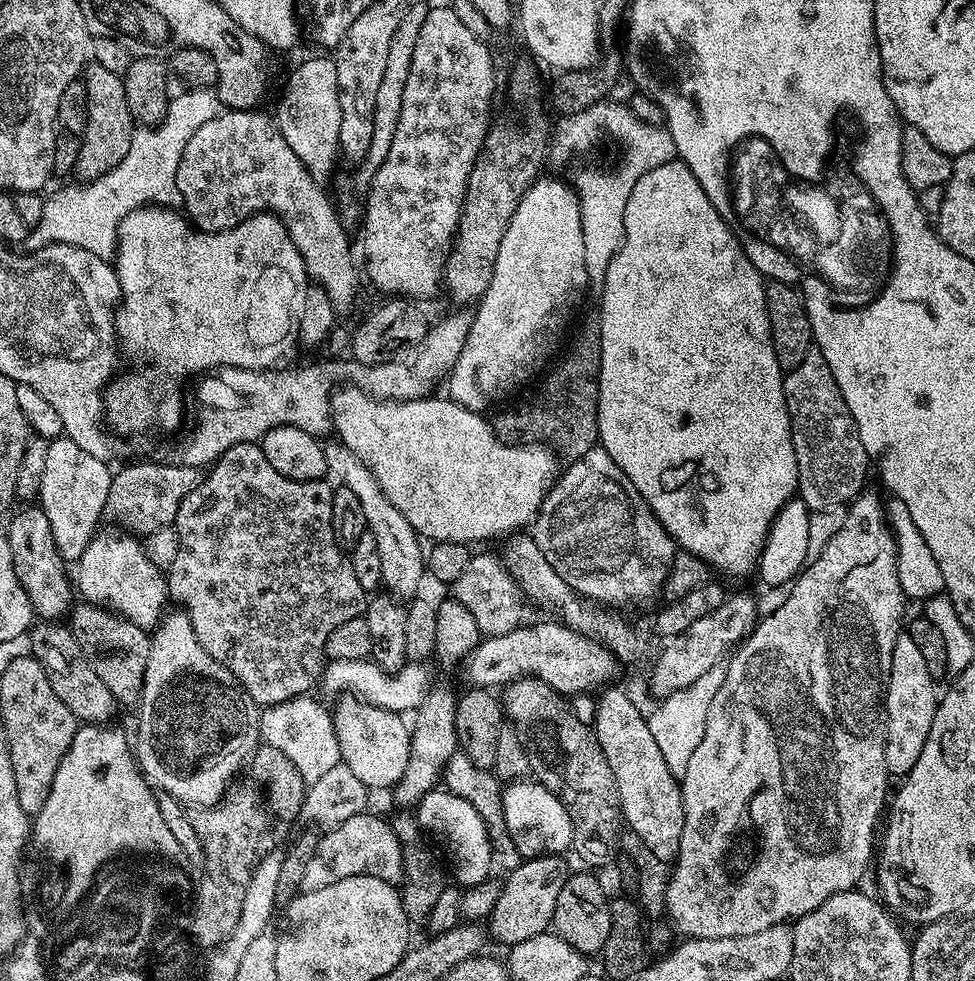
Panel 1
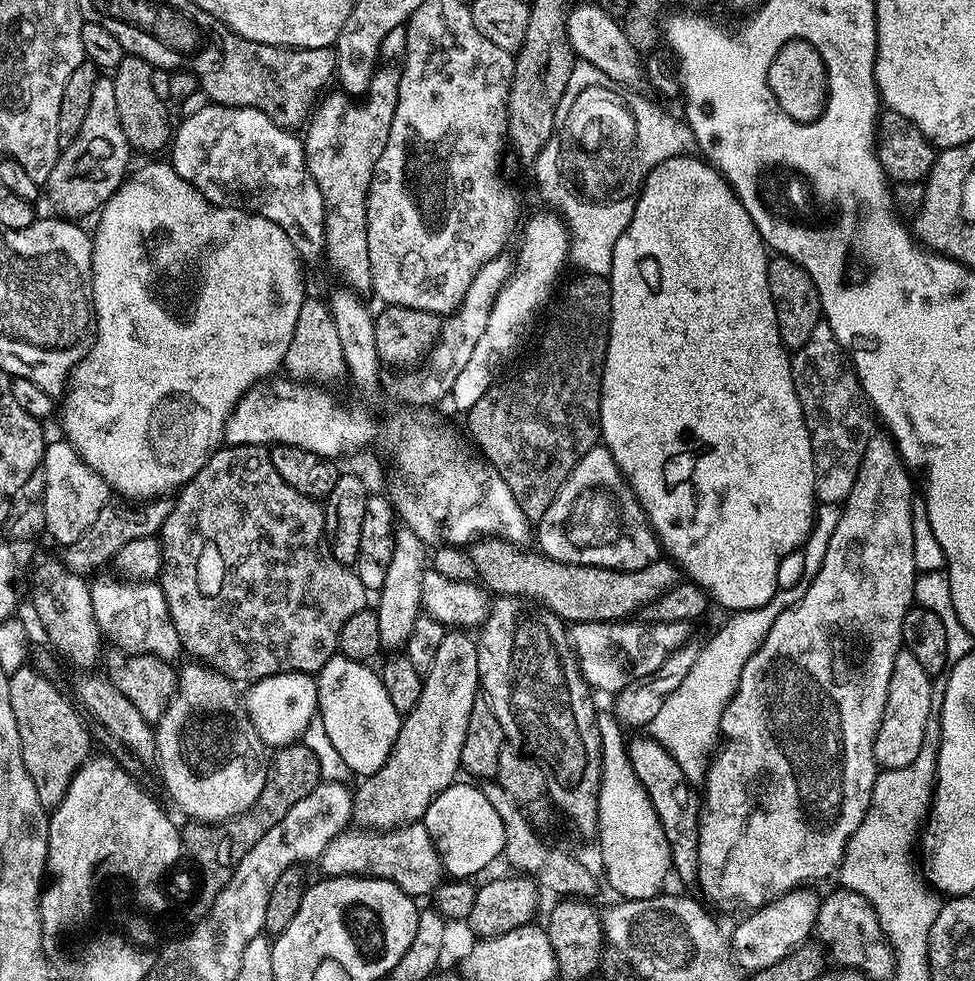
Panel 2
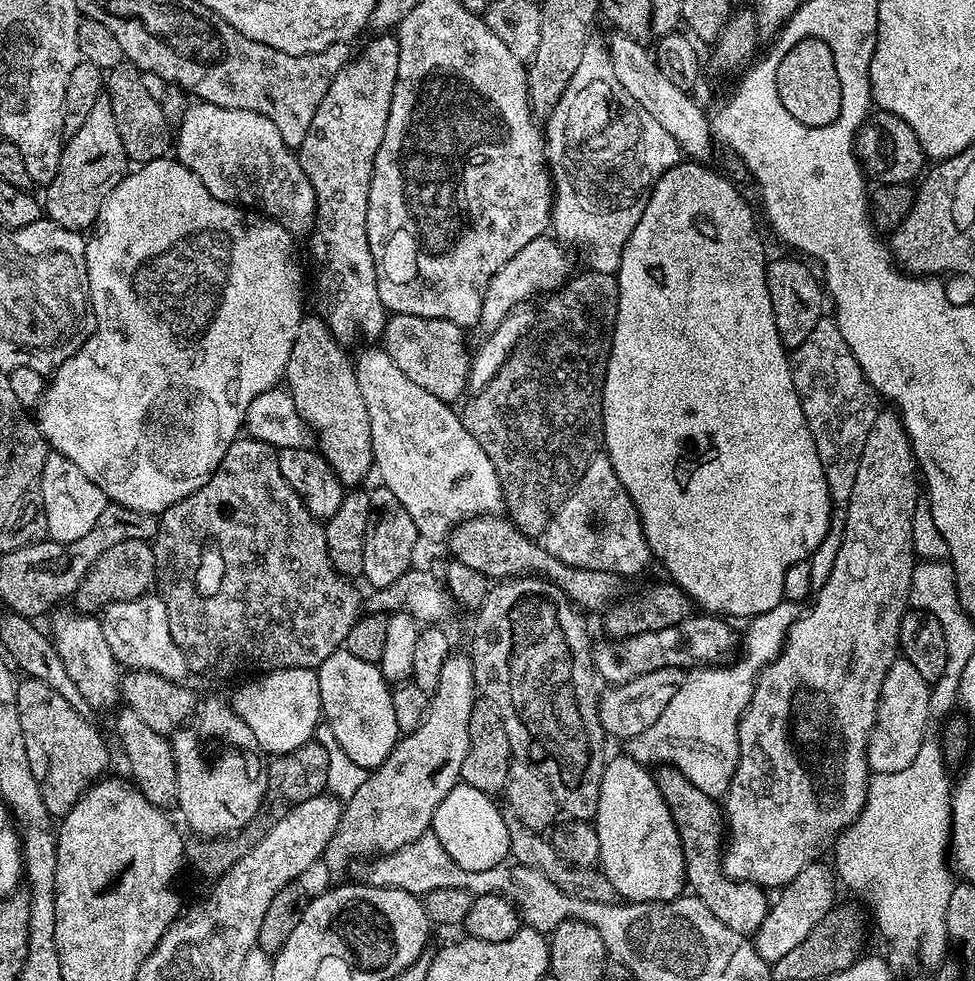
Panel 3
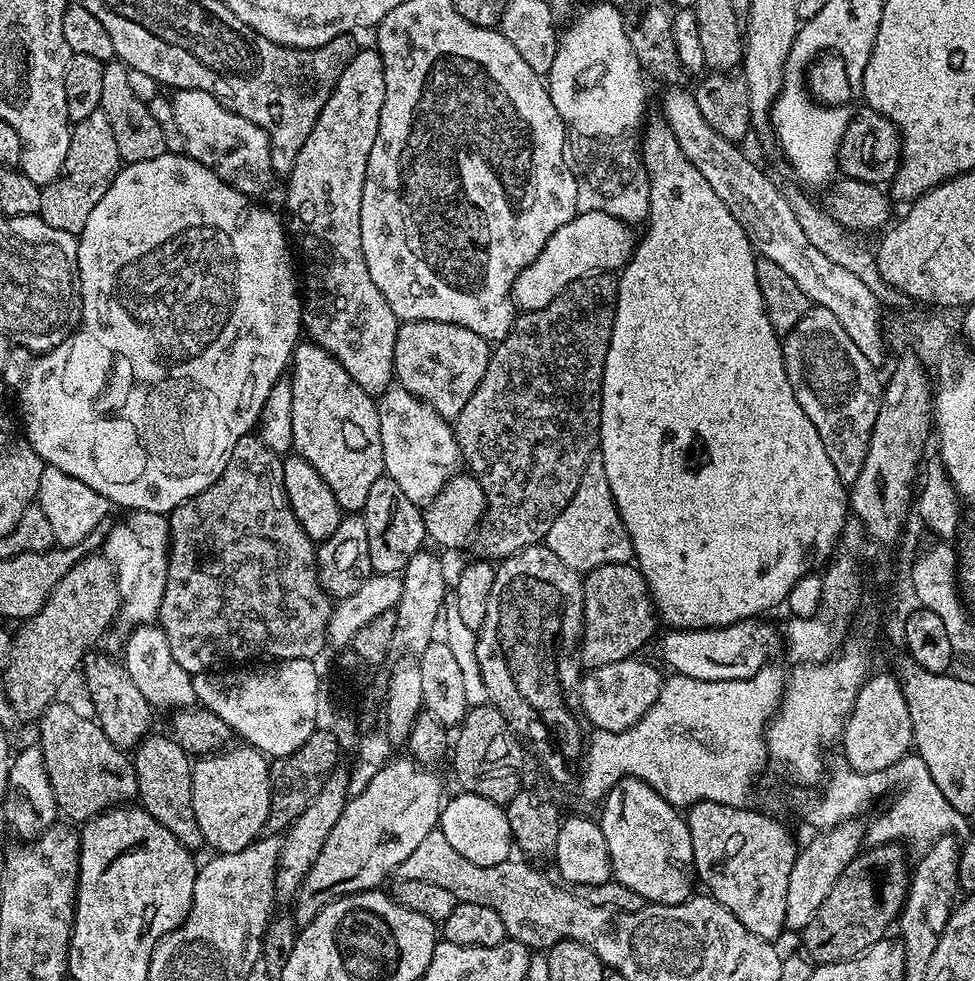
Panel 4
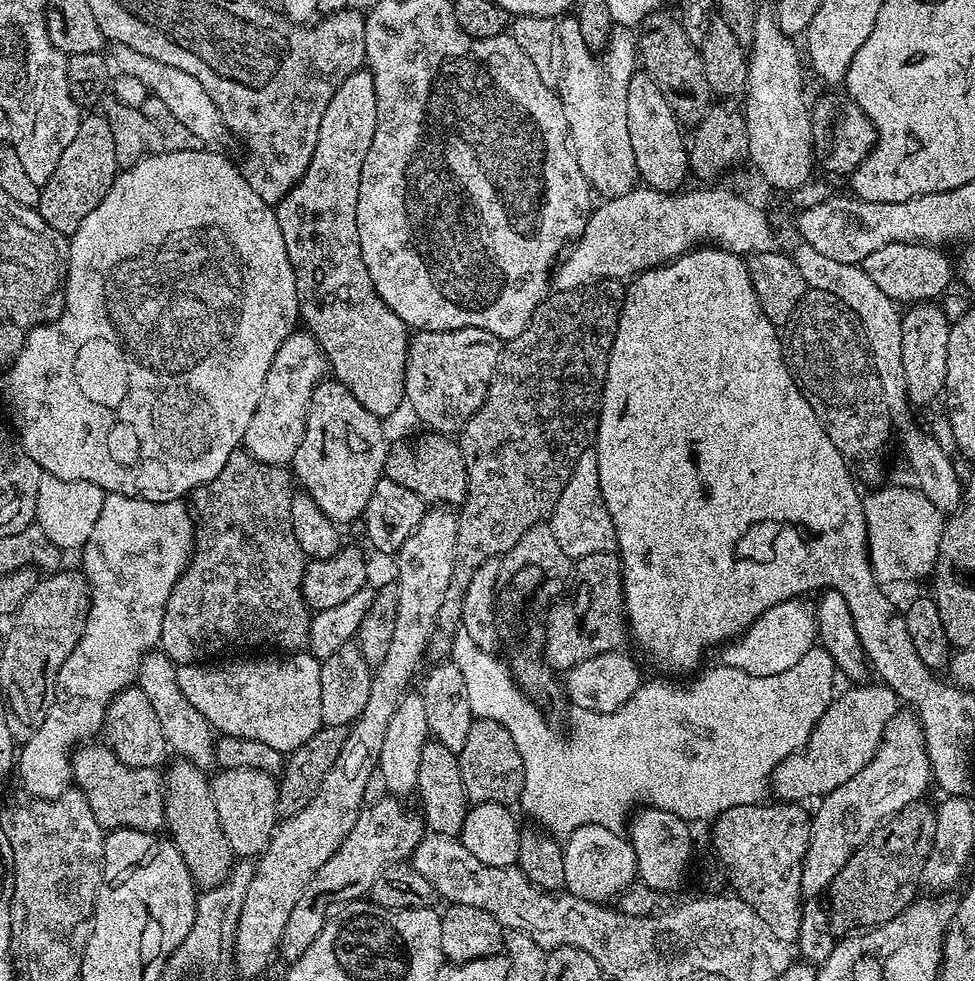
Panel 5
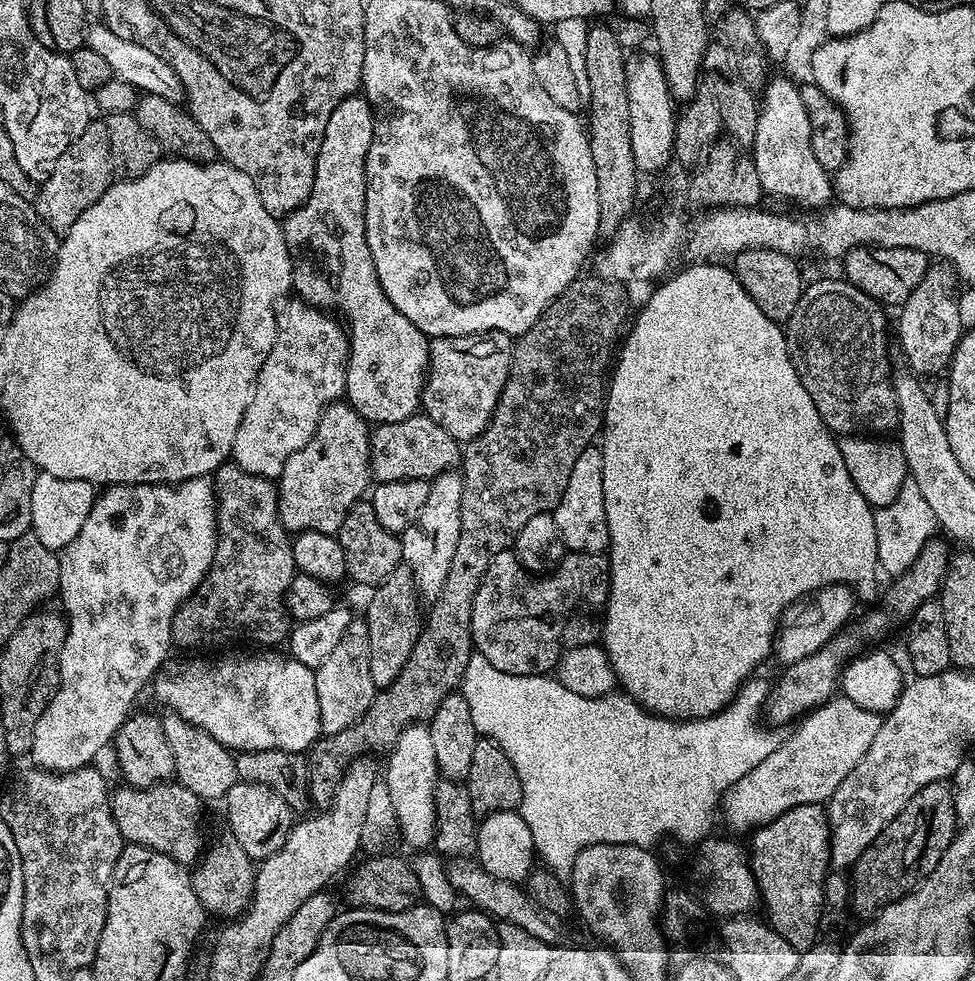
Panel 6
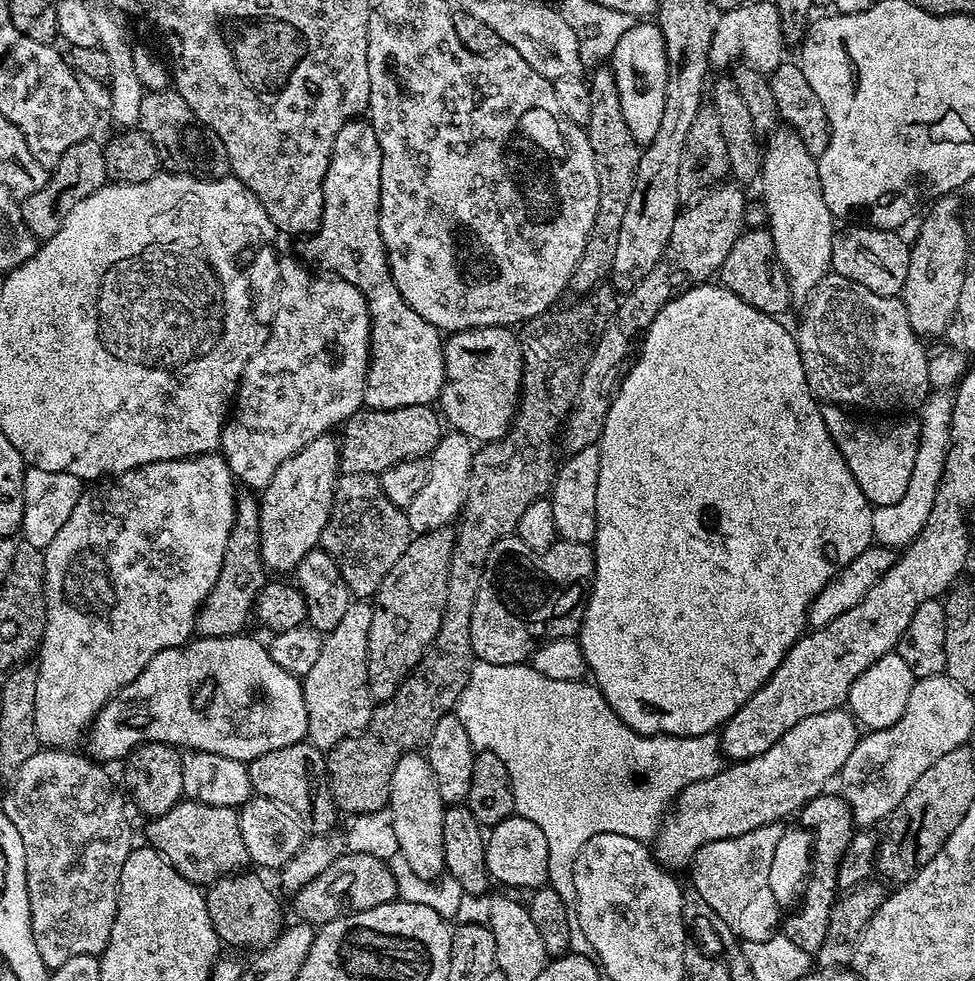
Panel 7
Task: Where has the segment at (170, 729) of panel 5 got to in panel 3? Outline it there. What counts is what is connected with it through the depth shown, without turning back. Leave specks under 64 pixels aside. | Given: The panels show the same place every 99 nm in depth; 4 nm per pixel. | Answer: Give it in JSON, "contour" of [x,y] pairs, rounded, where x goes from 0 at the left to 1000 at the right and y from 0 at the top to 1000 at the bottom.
{"contour":[[[153,606],[136,612],[116,612],[106,621],[103,637],[109,646],[109,654],[113,657],[113,667],[117,667],[117,671],[128,682],[157,685],[166,691],[182,695],[192,694],[195,682],[187,663],[183,663],[178,654],[178,646],[174,646],[170,614],[166,614],[163,607]]]}

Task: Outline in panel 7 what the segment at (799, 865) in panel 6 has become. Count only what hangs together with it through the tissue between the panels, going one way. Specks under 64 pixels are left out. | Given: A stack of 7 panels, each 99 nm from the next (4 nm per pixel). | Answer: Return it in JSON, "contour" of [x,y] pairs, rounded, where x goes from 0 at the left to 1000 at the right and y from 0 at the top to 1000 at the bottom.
{"contour":[[[842,809],[830,815],[818,829],[819,843],[828,845],[833,852],[833,882],[825,898],[825,908],[818,914],[818,920],[803,935],[802,952],[810,956],[823,968],[836,971],[847,956],[847,944],[851,944],[851,928],[859,916],[859,885],[864,871],[872,862],[876,847],[874,827],[865,811],[861,809]]]}

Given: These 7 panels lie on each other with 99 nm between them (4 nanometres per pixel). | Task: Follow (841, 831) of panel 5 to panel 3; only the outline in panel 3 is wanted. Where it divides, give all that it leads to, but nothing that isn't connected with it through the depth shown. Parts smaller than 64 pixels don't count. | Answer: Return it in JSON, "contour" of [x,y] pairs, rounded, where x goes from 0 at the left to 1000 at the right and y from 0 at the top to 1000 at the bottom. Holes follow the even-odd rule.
{"contour":[[[845,879],[828,881],[803,905],[799,906],[800,913],[791,918],[786,936],[782,940],[779,947],[773,951],[773,961],[777,972],[782,978],[794,981],[798,977],[803,977],[809,968],[814,968],[839,944],[839,940],[844,934],[849,933],[855,925],[853,916],[857,913],[858,902],[855,900],[855,889],[849,885]],[[854,901],[854,902],[853,902]]]}

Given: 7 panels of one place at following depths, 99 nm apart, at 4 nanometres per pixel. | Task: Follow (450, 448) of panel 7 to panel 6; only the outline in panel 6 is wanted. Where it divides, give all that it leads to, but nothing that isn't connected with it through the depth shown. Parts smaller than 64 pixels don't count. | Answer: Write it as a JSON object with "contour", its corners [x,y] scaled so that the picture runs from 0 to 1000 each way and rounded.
{"contour":[[[461,479],[451,482],[441,492],[441,504],[437,504],[437,516],[429,520],[429,528],[410,546],[410,566],[413,574],[423,582],[430,611],[442,614],[453,606],[453,597],[457,594],[457,584],[462,582],[462,573],[466,573],[466,560],[470,558],[472,529],[474,528],[474,495],[476,486],[471,480]]]}

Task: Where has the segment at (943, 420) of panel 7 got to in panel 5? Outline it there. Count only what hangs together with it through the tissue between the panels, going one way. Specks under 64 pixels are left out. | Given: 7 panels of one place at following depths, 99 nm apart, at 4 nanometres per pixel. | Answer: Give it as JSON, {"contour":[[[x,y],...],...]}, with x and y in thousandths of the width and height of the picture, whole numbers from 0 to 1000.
{"contour":[[[934,495],[935,497],[907,497],[904,496],[902,499],[904,502],[898,502],[895,504],[895,506],[887,505],[885,507],[886,511],[886,527],[888,528],[888,540],[890,541],[890,568],[892,569],[892,573],[894,574],[894,580],[896,581],[896,585],[898,586],[898,591],[902,593],[905,597],[912,597],[911,595],[931,595],[934,593],[934,591],[944,591],[949,587],[949,589],[955,588],[957,586],[958,580],[960,578],[960,570],[962,569],[962,552],[966,552],[966,540],[968,539],[968,531],[970,529],[969,523],[964,522],[960,519],[958,516],[958,512],[954,512],[949,508],[948,503],[944,501],[943,496]]]}

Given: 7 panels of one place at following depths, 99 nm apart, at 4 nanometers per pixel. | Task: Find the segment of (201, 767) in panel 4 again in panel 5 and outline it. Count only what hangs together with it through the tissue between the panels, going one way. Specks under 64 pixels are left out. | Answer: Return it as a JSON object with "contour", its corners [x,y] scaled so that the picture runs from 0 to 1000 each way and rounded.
{"contour":[[[232,783],[223,786],[223,788],[222,792],[219,790],[216,792],[215,800],[219,815],[219,826],[224,828],[224,838],[228,844],[228,850],[243,874],[266,874],[272,862],[277,858],[279,849],[282,848],[285,839],[283,831],[284,792],[278,787],[266,787],[265,785],[256,785],[255,783],[245,783],[244,785]]]}

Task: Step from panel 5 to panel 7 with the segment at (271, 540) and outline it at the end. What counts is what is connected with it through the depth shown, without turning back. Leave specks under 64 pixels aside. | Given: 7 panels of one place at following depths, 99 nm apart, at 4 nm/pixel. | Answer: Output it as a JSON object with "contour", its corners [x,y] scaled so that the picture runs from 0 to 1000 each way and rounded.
{"contour":[[[247,501],[242,507],[242,527],[238,532],[236,548],[232,548],[232,561],[228,565],[228,581],[224,581],[224,593],[219,593],[215,606],[211,606],[207,618],[201,624],[200,643],[205,648],[241,648],[253,641],[250,639],[254,632],[256,636],[263,611],[273,594],[273,580],[267,567],[266,523],[266,509],[257,501]]]}

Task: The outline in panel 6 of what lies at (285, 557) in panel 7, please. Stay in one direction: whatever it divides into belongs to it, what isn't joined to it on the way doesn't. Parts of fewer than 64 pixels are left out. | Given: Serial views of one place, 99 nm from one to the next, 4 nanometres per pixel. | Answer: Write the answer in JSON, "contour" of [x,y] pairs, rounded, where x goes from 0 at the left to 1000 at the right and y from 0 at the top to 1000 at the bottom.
{"contour":[[[346,410],[333,416],[318,451],[293,471],[285,487],[285,524],[296,543],[326,540],[345,546],[355,524],[379,497],[379,433],[360,412]]]}

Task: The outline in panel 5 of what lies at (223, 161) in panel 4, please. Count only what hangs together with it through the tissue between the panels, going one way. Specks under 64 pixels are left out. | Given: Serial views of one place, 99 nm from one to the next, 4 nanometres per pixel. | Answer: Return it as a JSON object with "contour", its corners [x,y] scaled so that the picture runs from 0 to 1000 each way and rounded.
{"contour":[[[119,45],[117,51],[120,70],[123,73],[137,75],[137,80],[145,81],[153,95],[166,100],[166,104],[170,104],[171,110],[174,111],[174,116],[178,116],[178,120],[183,120],[183,124],[187,124],[205,143],[206,148],[226,149],[230,139],[235,138],[235,133],[224,108],[219,108],[219,100],[211,96],[211,91],[208,90],[207,84],[203,84],[203,80],[191,75],[191,71],[183,71],[183,67],[170,67],[170,63],[150,59],[150,55],[142,55],[142,51],[131,49],[127,45]]]}

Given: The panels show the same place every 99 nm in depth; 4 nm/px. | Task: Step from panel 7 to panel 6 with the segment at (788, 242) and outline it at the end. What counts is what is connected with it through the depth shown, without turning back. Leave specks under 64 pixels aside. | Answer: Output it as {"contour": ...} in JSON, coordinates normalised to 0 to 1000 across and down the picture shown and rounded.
{"contour":[[[793,76],[783,90],[777,137],[773,137],[769,158],[785,197],[802,198],[825,214],[840,214],[854,207],[855,183],[835,157],[831,116],[827,116],[827,104],[823,104],[817,83]]]}

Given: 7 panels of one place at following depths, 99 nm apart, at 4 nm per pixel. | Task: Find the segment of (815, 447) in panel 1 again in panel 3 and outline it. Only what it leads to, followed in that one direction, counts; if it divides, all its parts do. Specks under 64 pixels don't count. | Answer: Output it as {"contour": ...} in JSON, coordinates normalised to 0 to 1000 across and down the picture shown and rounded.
{"contour":[[[842,324],[839,332],[831,336],[827,349],[823,349],[823,353],[811,356],[810,366],[814,398],[821,403],[823,422],[831,434],[835,455],[839,459],[839,471],[843,471],[843,483],[847,483],[849,503],[858,515],[869,515],[872,499],[876,499],[876,487],[880,484],[884,455],[888,455],[888,442],[892,442],[892,434],[896,434],[896,426],[901,426],[901,422],[905,419],[904,405],[898,403],[898,399],[884,381],[872,353],[868,353],[868,345],[864,345],[859,336],[856,325]]]}

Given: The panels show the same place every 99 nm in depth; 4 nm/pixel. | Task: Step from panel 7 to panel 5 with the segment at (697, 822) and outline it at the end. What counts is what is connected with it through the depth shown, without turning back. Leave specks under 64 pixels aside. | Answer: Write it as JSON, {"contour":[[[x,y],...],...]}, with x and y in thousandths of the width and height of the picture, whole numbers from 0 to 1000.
{"contour":[[[895,695],[888,701],[886,699],[874,699],[871,705],[863,704],[854,713],[853,719],[845,725],[843,732],[836,735],[832,746],[828,747],[825,764],[813,771],[805,770],[800,780],[792,787],[790,807],[800,818],[829,818],[832,811],[844,813],[850,811],[864,797],[872,797],[880,785],[884,785],[896,773],[901,760],[907,751],[907,745],[911,743],[911,737],[918,732],[921,725],[921,715],[917,703],[913,703],[907,697]]]}

